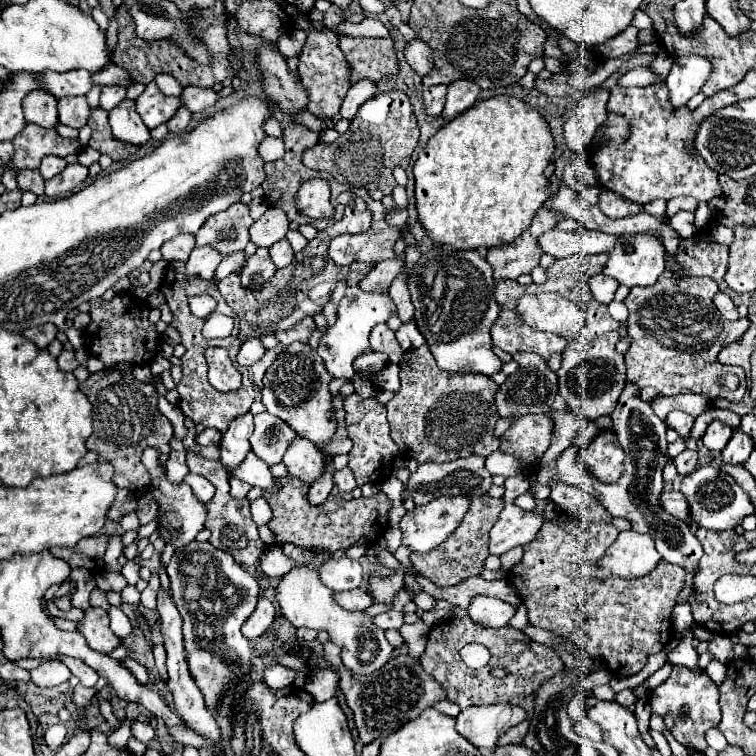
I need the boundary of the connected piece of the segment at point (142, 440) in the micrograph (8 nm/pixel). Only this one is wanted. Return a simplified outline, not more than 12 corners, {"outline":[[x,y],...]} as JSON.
{"outline":[[93,373],[87,449],[115,467],[113,483],[147,491],[141,451],[165,469],[173,425],[157,391],[133,373]]}

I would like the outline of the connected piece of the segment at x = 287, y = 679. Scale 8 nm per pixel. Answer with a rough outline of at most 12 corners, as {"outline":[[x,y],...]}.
{"outline":[[269,665],[263,681],[269,689],[293,685],[295,671]]}

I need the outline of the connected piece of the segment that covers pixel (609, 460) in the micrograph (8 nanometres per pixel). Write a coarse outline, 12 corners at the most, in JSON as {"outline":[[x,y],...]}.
{"outline":[[601,431],[577,463],[601,483],[623,471],[623,449],[613,431]]}

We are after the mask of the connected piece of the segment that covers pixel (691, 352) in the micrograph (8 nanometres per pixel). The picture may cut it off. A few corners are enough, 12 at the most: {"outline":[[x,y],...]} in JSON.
{"outline":[[709,277],[633,287],[627,383],[665,397],[723,391],[717,361],[749,319],[713,307]]}

